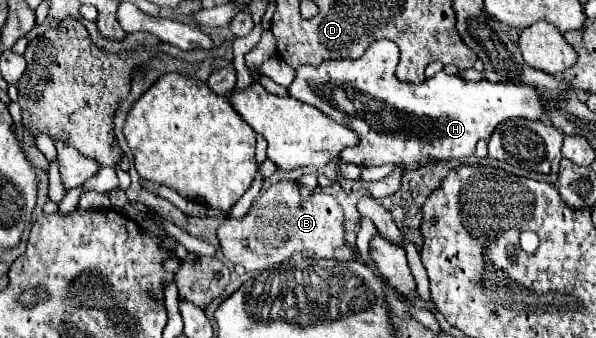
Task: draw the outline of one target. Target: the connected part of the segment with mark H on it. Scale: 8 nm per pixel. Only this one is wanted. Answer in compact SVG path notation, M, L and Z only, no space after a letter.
M377 40L357 60L331 60L331 62L323 62L319 68L301 66L297 70L297 76L289 86L289 94L301 102L319 108L323 114L355 130L355 134L359 136L355 150L341 152L345 162L353 162L359 166L403 164L407 170L417 170L421 166L427 166L427 162L445 164L447 160L473 156L475 144L481 138L489 138L495 126L509 118L527 118L527 120L545 118L545 100L535 86L517 84L509 80L489 82L485 78L479 82L471 82L461 76L449 76L445 72L437 72L433 78L427 78L423 84L405 84L395 76L399 58L400 51L395 42Z

